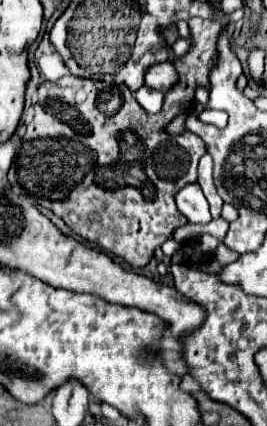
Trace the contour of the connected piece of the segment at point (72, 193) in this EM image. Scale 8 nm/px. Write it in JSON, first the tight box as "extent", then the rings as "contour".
{"extent":[16,19,224,269],"contour":[[[190,19],[188,25],[194,45],[184,57],[174,59],[180,81],[166,93],[162,113],[148,115],[138,105],[134,93],[130,93],[130,89],[122,85],[108,85],[104,81],[66,75],[60,81],[48,81],[38,87],[34,119],[28,123],[24,137],[16,143],[16,181],[28,191],[30,197],[34,197],[36,205],[50,209],[76,235],[90,243],[96,243],[106,253],[122,257],[134,269],[146,267],[154,257],[154,249],[168,241],[174,229],[188,223],[186,217],[178,211],[174,197],[188,183],[196,183],[196,167],[200,157],[206,153],[206,147],[198,135],[192,135],[188,131],[184,131],[182,135],[162,135],[164,125],[168,125],[178,113],[190,111],[194,103],[194,91],[198,87],[210,89],[208,75],[218,63],[216,45],[220,33],[224,31],[224,25],[204,19]]]}

